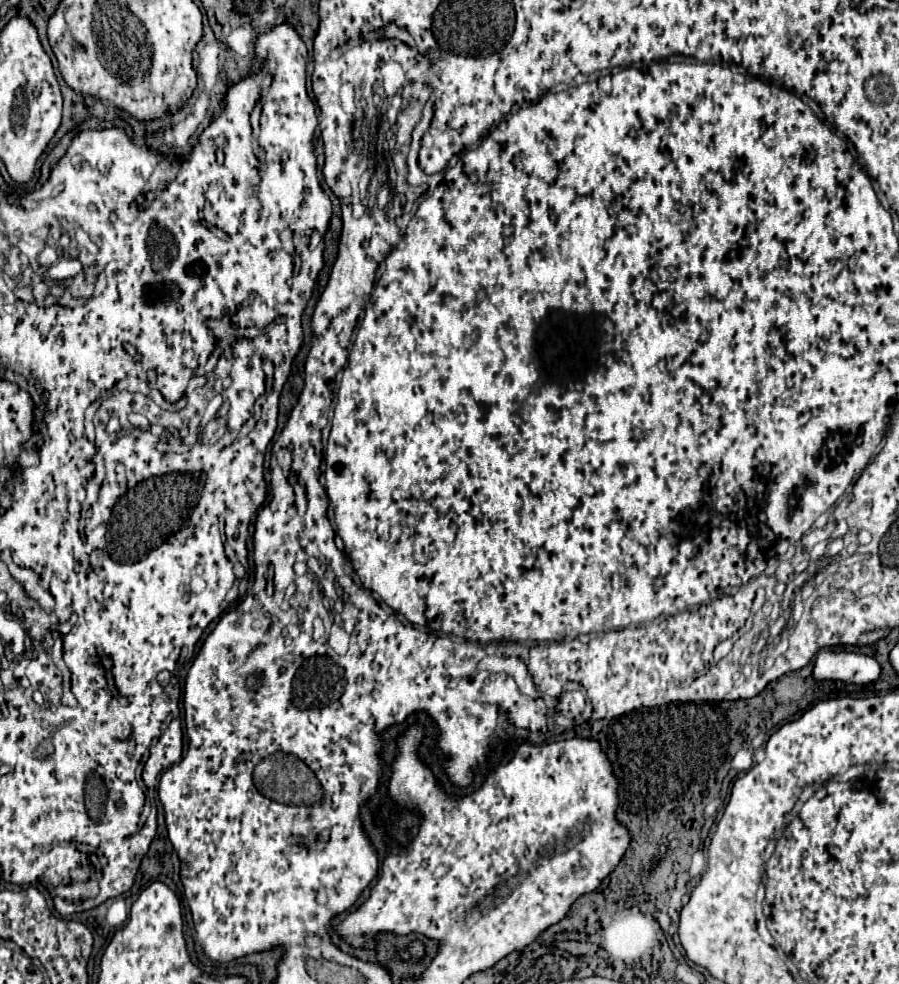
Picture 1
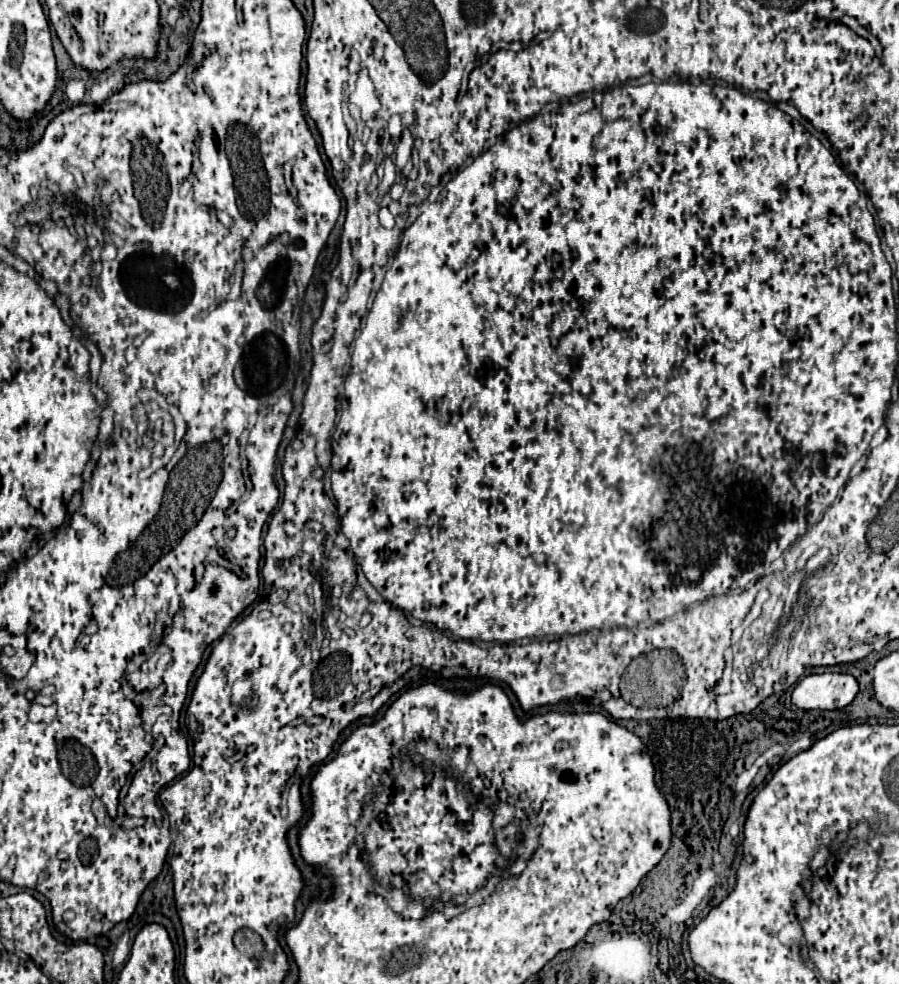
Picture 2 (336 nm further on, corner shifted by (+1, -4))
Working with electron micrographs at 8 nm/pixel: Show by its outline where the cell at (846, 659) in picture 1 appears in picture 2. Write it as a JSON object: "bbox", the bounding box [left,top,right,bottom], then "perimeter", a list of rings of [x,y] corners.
{"bbox":[792,674,858,710],"perimeter":[[[810,674],[792,692],[792,704],[800,710],[836,710],[848,706],[858,692],[858,682],[850,674]]]}

